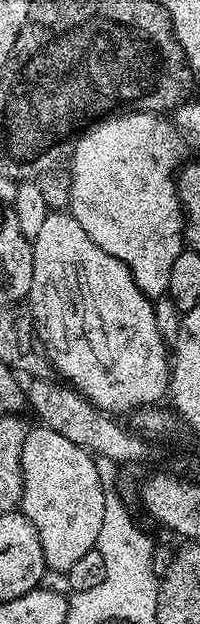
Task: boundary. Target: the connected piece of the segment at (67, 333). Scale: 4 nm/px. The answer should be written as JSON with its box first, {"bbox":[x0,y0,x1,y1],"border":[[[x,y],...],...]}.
{"bbox":[28,210,171,414],"border":[[[53,210],[49,217],[43,221],[43,227],[39,229],[39,234],[32,237],[33,245],[33,277],[31,278],[31,290],[28,299],[33,300],[32,319],[39,329],[39,340],[45,349],[46,356],[53,363],[56,375],[62,381],[68,382],[76,388],[85,399],[89,400],[95,407],[103,412],[118,414],[117,412],[132,413],[138,408],[156,405],[166,399],[169,391],[169,377],[171,375],[171,352],[167,347],[165,339],[159,334],[159,322],[153,309],[154,301],[143,294],[139,288],[131,270],[119,258],[107,254],[87,236],[87,230],[83,230],[81,223],[76,220],[68,211]]]}

